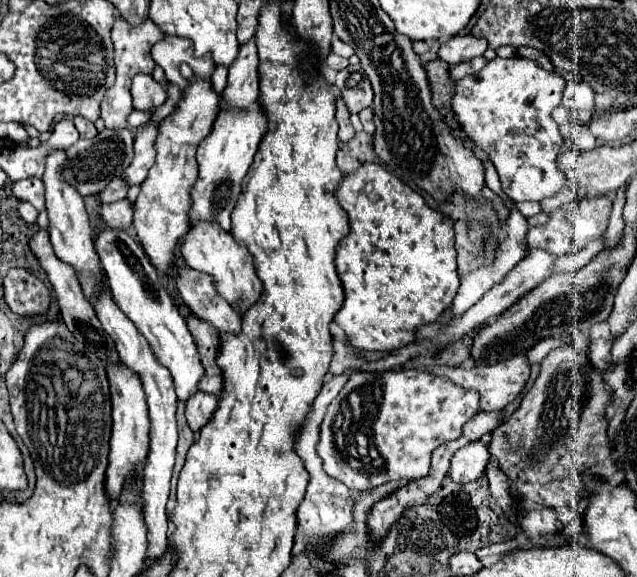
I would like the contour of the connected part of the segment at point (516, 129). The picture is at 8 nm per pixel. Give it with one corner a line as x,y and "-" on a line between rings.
497,57
481,73
463,77
453,85
453,119
491,157
505,195
515,203
553,197
565,185
565,173
557,167
563,139
551,117
551,111
561,103
563,85
563,73
545,73
535,61
523,57

